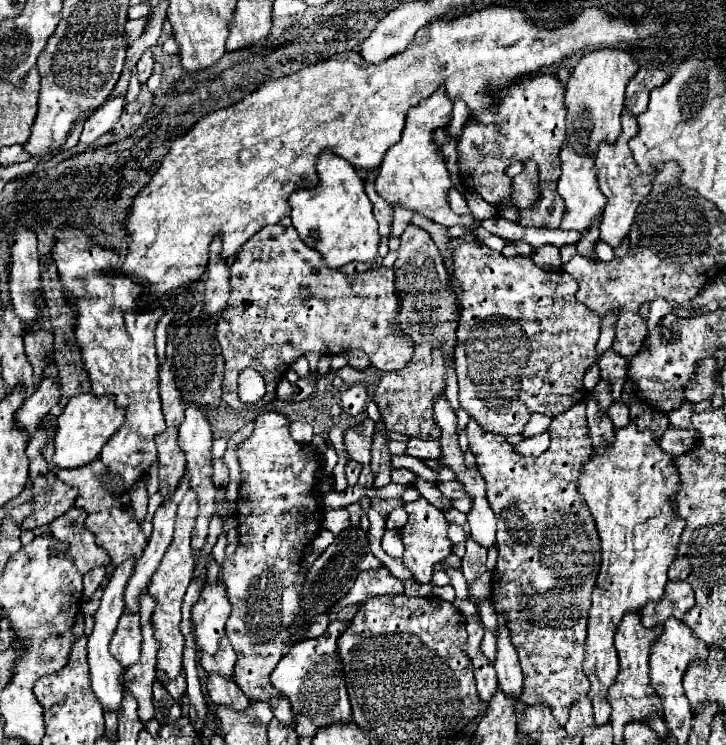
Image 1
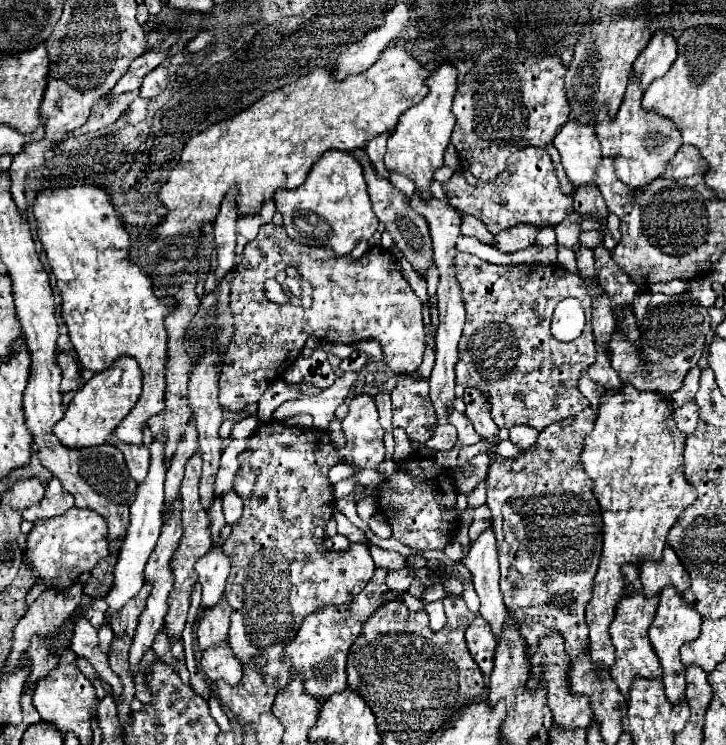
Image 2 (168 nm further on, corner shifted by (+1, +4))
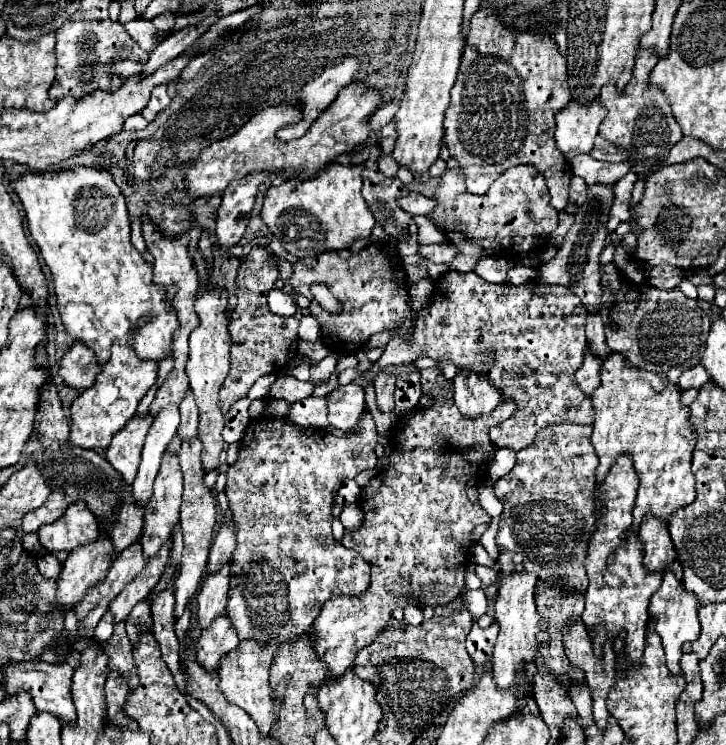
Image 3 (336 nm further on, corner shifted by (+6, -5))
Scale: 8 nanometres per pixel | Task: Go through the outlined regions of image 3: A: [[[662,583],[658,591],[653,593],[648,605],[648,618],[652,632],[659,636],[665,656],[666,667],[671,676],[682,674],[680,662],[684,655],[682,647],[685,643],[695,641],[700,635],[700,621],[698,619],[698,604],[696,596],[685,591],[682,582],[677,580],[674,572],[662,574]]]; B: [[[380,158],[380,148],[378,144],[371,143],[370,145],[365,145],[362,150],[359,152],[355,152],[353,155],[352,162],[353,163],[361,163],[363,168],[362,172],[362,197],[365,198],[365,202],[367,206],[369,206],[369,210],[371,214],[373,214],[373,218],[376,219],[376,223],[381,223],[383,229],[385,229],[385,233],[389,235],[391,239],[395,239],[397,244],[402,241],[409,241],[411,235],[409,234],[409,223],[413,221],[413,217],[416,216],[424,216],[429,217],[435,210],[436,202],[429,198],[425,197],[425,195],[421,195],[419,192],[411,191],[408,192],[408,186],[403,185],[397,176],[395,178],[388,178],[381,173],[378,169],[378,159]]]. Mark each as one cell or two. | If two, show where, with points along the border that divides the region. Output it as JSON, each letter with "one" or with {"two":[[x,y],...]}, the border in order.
{"A":"one","B":{"two":[[407,192],[397,200],[397,203],[413,216]]}}

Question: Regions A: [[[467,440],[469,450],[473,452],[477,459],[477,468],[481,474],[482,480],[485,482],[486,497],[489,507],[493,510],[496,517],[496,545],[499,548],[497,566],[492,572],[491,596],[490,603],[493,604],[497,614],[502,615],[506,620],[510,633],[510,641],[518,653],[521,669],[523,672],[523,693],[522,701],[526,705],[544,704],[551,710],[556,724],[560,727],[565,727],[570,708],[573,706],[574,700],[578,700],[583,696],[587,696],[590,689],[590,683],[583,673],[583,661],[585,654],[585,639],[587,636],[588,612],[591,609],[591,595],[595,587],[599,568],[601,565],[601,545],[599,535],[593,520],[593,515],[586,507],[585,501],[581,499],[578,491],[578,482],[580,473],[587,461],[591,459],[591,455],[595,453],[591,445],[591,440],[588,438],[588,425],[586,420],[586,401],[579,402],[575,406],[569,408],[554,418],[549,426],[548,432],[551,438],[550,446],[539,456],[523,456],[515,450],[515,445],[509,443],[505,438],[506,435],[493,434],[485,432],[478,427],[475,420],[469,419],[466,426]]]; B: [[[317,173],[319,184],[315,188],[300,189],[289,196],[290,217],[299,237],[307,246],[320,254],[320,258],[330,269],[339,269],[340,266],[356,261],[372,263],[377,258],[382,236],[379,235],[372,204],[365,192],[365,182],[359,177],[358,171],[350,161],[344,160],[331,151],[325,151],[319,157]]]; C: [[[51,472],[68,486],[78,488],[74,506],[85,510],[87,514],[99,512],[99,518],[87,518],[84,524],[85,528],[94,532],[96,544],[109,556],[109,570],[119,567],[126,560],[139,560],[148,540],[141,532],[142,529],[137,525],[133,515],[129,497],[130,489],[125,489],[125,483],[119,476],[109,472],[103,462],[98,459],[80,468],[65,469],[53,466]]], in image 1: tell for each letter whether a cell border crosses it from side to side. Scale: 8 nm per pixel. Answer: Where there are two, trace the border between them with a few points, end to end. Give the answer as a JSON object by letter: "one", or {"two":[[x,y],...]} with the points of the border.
{"A":"one","B":"one","C":"one"}

